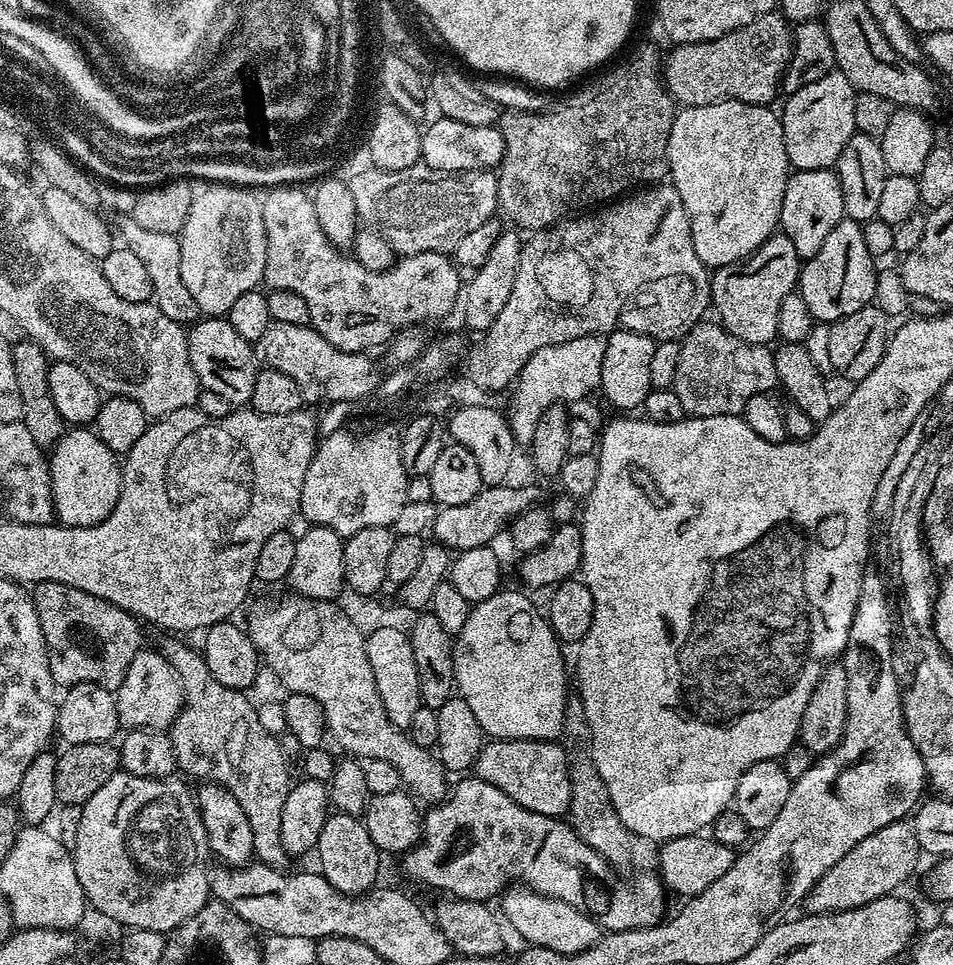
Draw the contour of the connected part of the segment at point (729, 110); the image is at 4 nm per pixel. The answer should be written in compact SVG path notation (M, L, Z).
M719 100L710 106L694 106L693 108L681 107L677 111L672 129L670 130L670 142L668 143L668 170L670 173L670 183L678 190L682 198L682 206L686 206L686 214L690 222L690 234L694 238L694 251L698 258L704 263L705 268L715 270L733 264L739 260L744 260L761 248L772 235L779 229L780 215L782 214L782 198L786 194L786 186L790 175L790 165L786 154L786 142L784 141L784 131L779 115L771 107L763 104L747 104L737 100Z

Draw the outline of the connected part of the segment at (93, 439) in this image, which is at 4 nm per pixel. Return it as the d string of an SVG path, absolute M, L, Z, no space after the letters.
M72 426L65 431L64 437L57 442L51 449L50 459L48 460L48 473L52 479L52 504L56 508L55 519L66 528L85 528L86 526L94 526L100 524L110 514L110 510L114 510L114 506L118 502L118 494L122 486L122 464L118 459L117 453L110 450L110 446L106 446L106 442L102 442L102 438L98 438L95 431L88 426Z

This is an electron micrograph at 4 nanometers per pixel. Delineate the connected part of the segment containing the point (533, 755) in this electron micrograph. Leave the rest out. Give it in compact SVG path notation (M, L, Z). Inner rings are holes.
M489 739L474 765L474 774L502 790L518 806L534 814L564 818L570 806L570 770L563 743L556 740Z

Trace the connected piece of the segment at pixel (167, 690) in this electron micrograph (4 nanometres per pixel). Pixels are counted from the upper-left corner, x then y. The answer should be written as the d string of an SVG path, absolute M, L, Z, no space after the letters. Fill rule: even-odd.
M141 650L138 654L134 654L134 662L130 662L122 682L114 689L114 695L120 728L124 730L133 728L171 729L172 720L180 713L180 705L184 703L184 691L180 689L180 680L177 679L176 672L168 664L168 659L159 650L153 650L153 652Z

